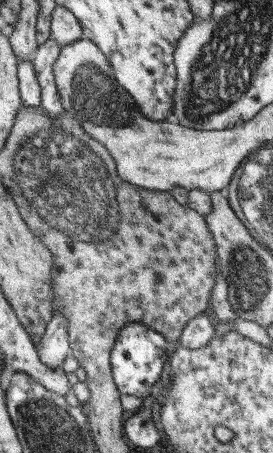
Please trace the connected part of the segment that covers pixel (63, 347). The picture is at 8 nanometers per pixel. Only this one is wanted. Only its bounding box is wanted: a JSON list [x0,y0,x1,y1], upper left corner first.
[38,313,72,370]

